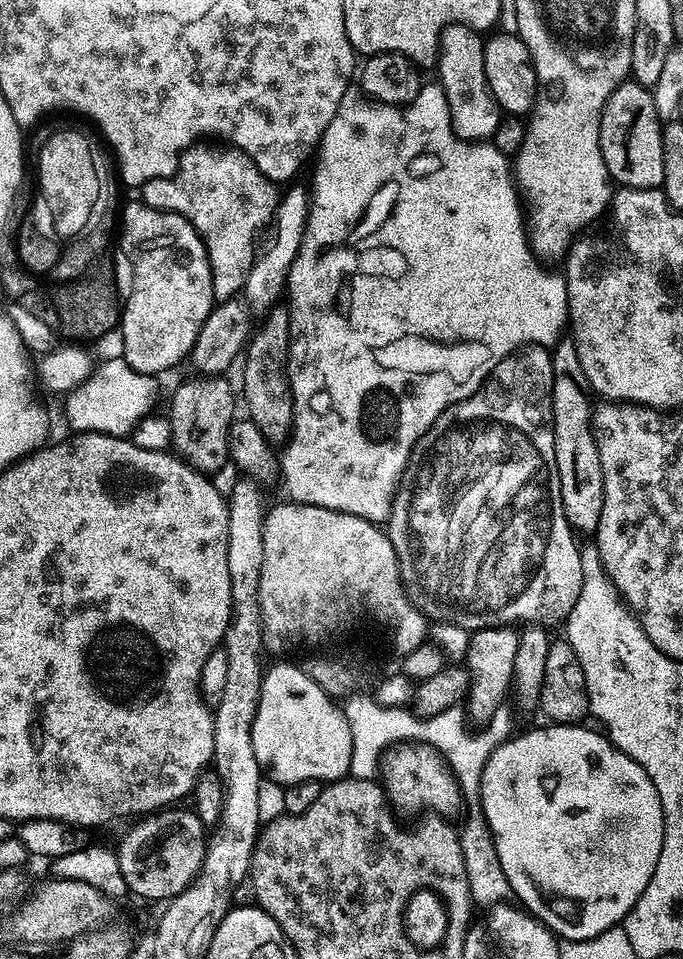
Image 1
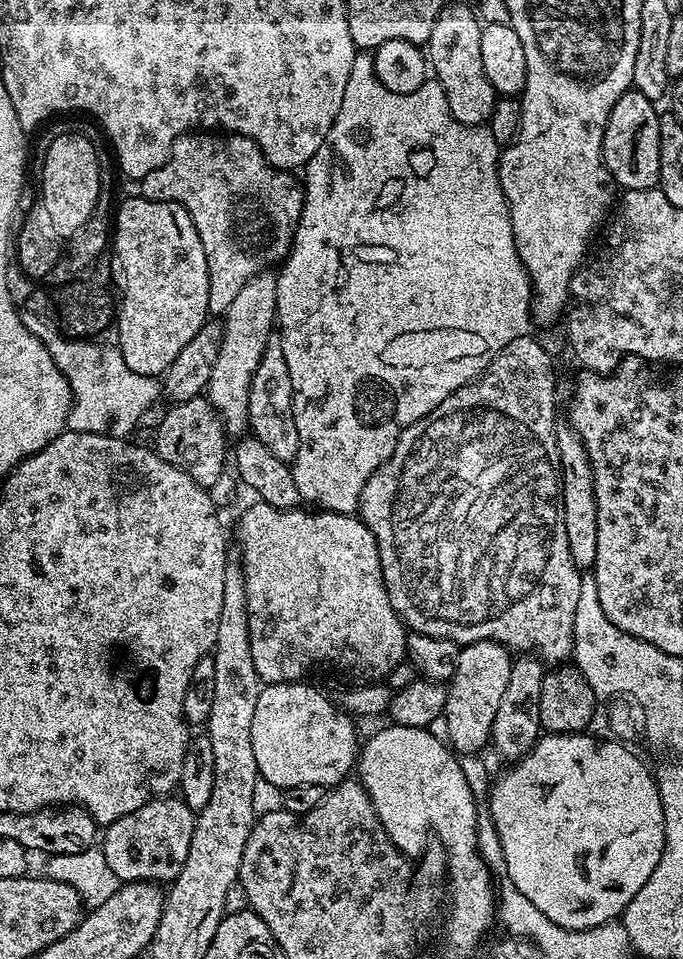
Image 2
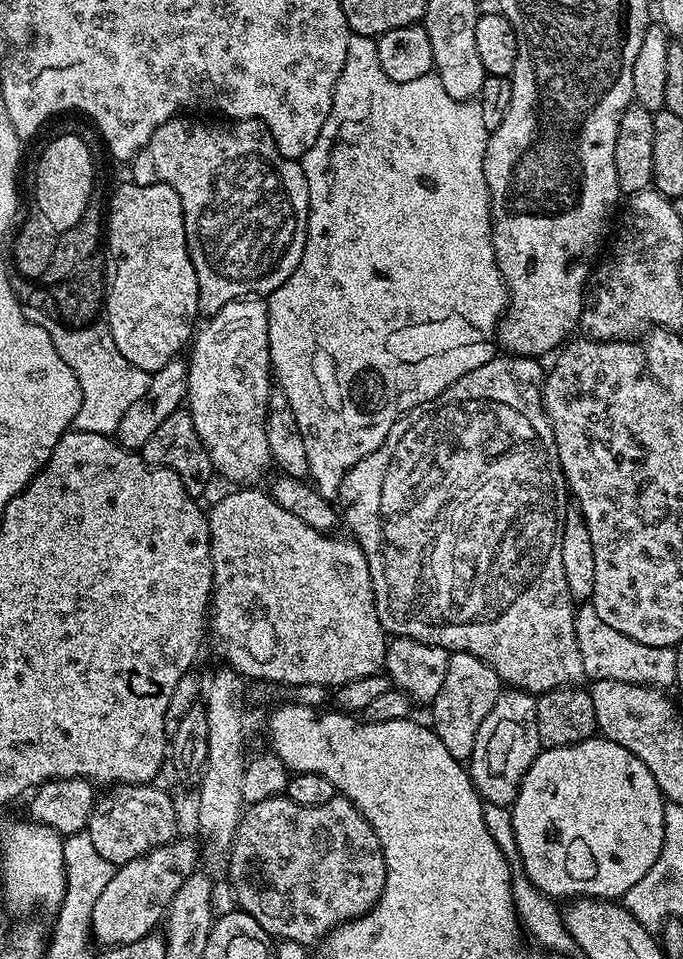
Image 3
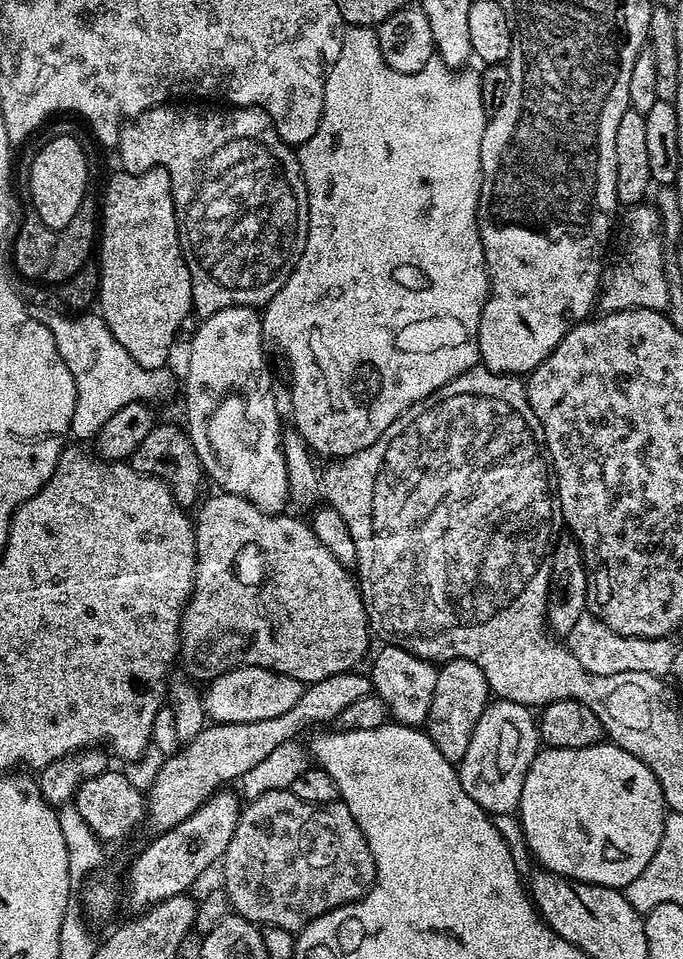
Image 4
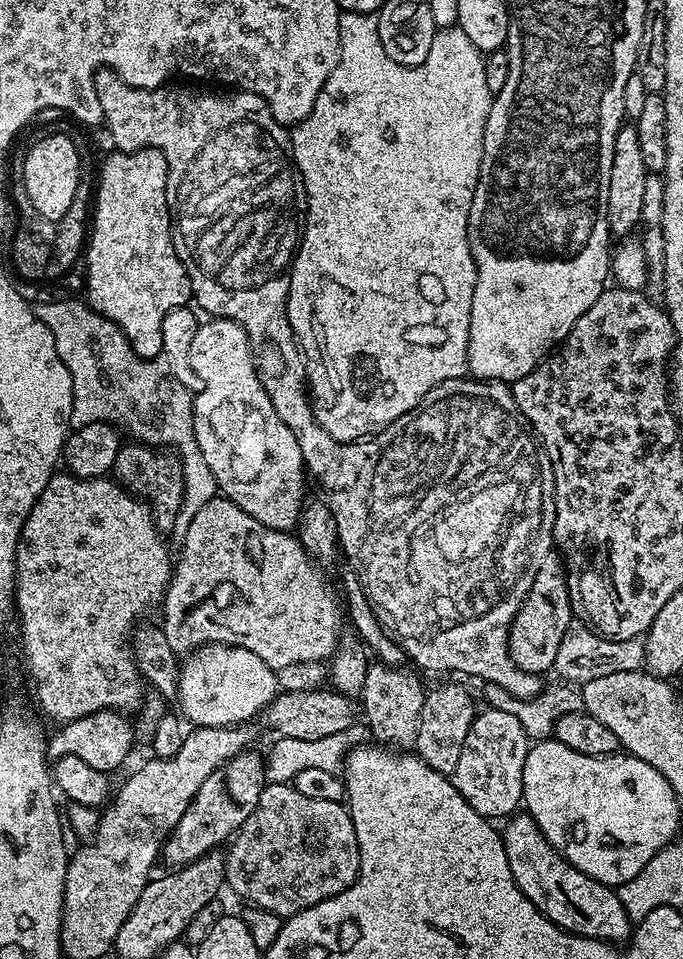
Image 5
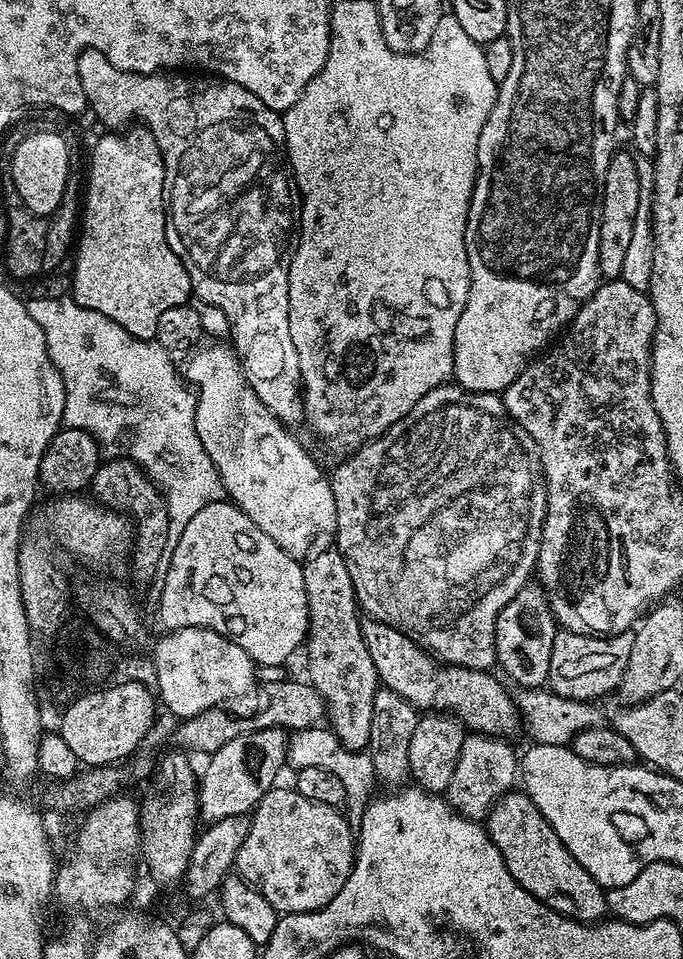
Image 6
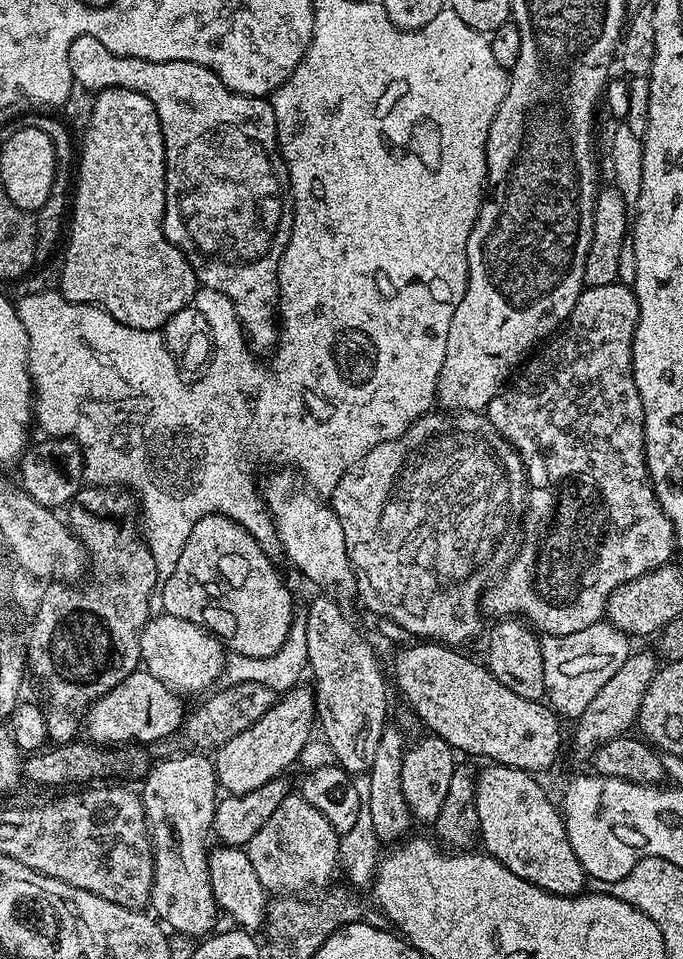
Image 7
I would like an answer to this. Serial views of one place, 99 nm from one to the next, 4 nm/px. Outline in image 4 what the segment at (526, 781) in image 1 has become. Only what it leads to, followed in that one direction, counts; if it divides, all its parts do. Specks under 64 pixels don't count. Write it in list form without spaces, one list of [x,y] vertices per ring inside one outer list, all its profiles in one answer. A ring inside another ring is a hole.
[[[601,742],[585,748],[545,747],[543,750],[537,751],[534,762],[526,774],[526,782],[522,786],[522,798],[520,799],[518,817],[520,824],[524,828],[525,842],[528,844],[531,859],[536,859],[540,863],[537,865],[541,869],[553,872],[559,876],[565,876],[567,880],[581,880],[587,884],[597,884],[598,886],[623,890],[627,884],[634,882],[634,878],[638,878],[638,874],[642,874],[642,870],[646,870],[650,858],[654,858],[654,854],[662,842],[666,805],[664,803],[664,792],[660,789],[660,779],[642,761],[634,758],[634,754],[622,750],[617,744]]]

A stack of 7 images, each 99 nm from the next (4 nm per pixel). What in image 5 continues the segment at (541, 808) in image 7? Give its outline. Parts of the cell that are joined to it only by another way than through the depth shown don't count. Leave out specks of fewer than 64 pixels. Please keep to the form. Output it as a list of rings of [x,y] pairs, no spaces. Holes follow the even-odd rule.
[[[516,814],[505,824],[508,825],[502,828],[502,835],[510,874],[514,874],[518,890],[534,902],[542,915],[576,936],[609,942],[624,942],[631,937],[633,921],[629,920],[619,895],[609,885],[582,874],[562,852],[550,846],[546,834],[542,834],[532,816]]]

